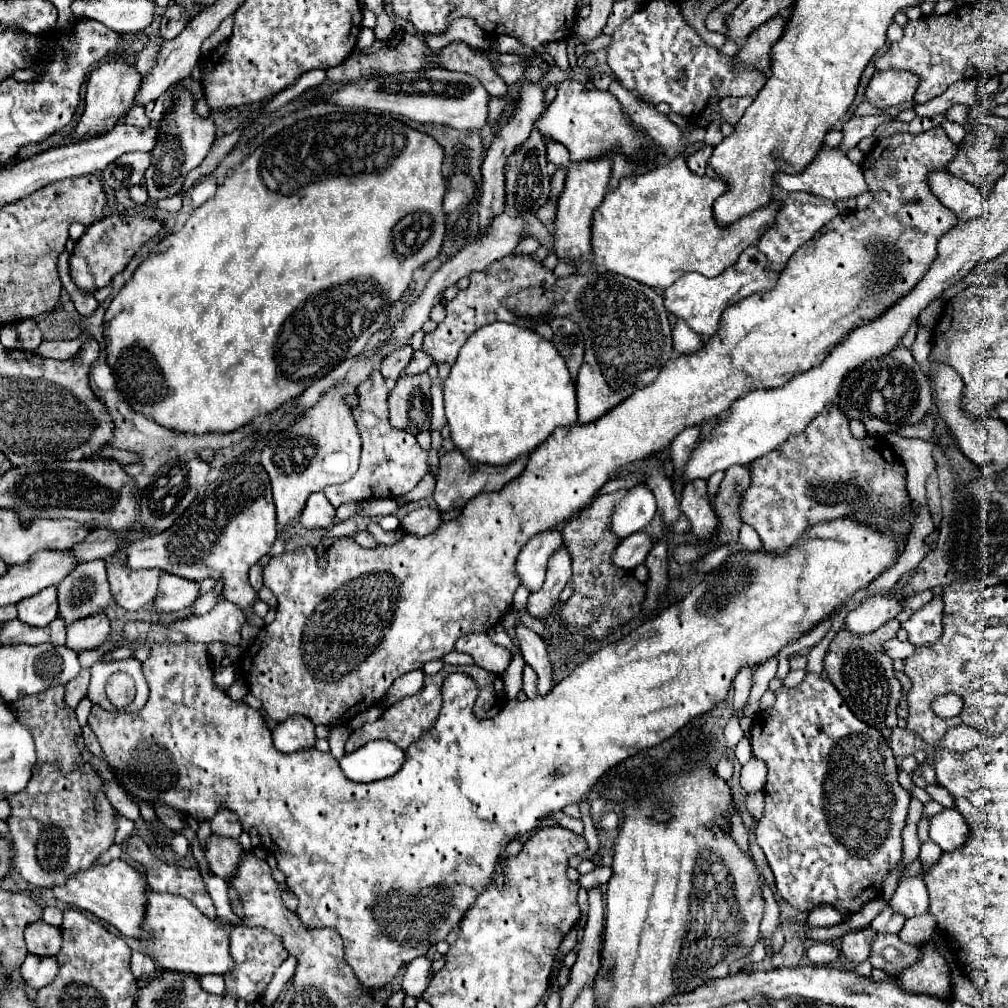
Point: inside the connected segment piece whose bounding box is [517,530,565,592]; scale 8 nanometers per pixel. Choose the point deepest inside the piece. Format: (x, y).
(532, 562)

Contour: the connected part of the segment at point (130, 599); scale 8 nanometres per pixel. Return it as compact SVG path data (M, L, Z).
M115 556L107 560L107 578L115 602L125 610L141 610L153 604L159 586L159 568L131 570L121 566Z

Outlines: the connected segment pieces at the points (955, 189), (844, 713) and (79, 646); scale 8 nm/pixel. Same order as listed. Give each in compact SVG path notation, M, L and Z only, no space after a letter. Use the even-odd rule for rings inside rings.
M947 168L929 172L927 182L931 192L943 206L955 212L959 222L967 222L985 212L985 196L981 194L981 190L967 180L953 176Z
M807 674L807 678L795 686L795 688L787 688L781 686L775 692L777 700L773 704L773 708L769 710L761 710L753 716L753 726L751 726L751 746L753 746L753 756L763 760L767 764L767 784L765 784L765 808L763 808L763 816L757 822L755 828L755 838L757 844L761 846L761 850L767 856L767 862L773 870L775 876L775 884L777 884L777 892L799 912L809 914L813 908L827 904L835 910L839 910L841 914L855 914L857 910L861 910L863 904L875 900L881 896L883 892L883 880L897 868L897 864L903 858L903 842L901 842L901 830L905 828L905 818L907 818L907 806L909 806L909 792L905 788L901 788L901 784L897 782L897 760L889 748L889 744L885 742L885 738L881 736L879 730L867 726L865 722L861 722L845 704L845 700L841 698L841 694L837 692L837 688L827 680L821 678L819 674Z
M99 612L91 618L81 618L79 622L67 626L67 646L75 652L89 650L93 646L99 646L99 642L105 642L107 634L109 618L105 612Z

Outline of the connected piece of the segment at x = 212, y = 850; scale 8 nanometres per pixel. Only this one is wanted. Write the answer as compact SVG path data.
M213 834L205 842L205 858L209 862L209 868L213 874L221 876L223 880L229 880L243 856L243 848L233 838L215 838Z

